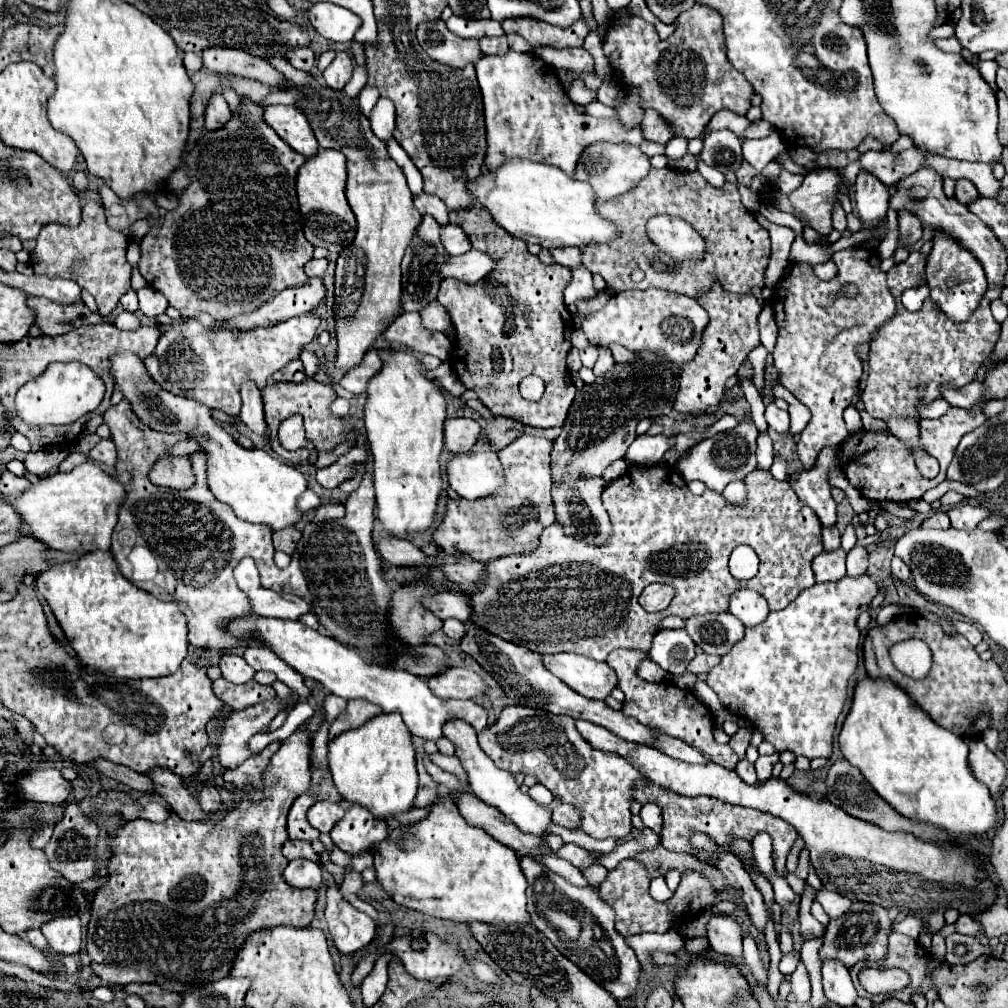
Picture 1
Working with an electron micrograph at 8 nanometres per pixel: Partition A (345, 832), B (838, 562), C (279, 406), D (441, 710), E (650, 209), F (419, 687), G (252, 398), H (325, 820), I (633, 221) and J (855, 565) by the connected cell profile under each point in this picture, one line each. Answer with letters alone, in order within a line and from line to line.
A
B
C
D F
E I
G
H
J

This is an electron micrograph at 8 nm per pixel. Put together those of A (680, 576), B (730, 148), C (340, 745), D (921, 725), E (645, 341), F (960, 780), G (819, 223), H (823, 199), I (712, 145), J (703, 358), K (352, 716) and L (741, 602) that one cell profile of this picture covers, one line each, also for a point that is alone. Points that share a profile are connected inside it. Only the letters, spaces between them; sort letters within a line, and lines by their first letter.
A
B I
C
D F
E
G H
J
K
L

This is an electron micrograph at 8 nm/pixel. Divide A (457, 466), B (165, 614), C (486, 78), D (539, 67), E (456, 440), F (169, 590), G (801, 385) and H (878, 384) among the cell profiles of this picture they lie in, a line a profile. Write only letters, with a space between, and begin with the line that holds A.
A
B
C D
E
F
G
H

